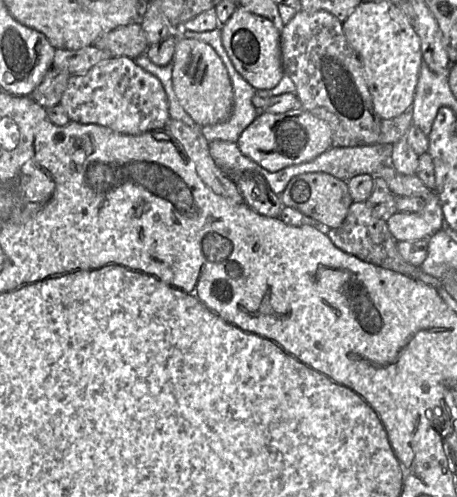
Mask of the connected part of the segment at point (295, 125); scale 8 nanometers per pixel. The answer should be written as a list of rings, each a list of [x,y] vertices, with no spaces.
[[[304,109],[285,113],[260,113],[236,142],[242,154],[264,169],[277,172],[287,166],[309,162],[332,147],[332,132],[323,120]]]

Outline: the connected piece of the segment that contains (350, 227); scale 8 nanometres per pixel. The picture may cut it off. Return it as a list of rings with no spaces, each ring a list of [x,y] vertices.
[[[366,201],[353,202],[349,207],[343,223],[334,229],[325,230],[333,244],[346,253],[357,258],[390,269],[412,278],[419,278],[421,267],[406,262],[397,249],[398,240],[391,234],[387,222],[374,215],[370,203]]]

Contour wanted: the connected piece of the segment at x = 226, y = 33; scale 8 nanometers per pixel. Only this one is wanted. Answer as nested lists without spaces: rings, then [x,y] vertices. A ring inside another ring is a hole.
[[[237,5],[229,20],[220,25],[223,47],[236,71],[256,90],[270,90],[284,76],[281,60],[280,32],[267,18]]]

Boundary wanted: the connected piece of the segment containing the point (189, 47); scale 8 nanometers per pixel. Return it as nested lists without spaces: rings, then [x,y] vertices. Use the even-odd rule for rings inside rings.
[[[178,35],[172,62],[173,90],[193,121],[202,127],[226,121],[233,109],[234,93],[227,69],[214,49]]]

